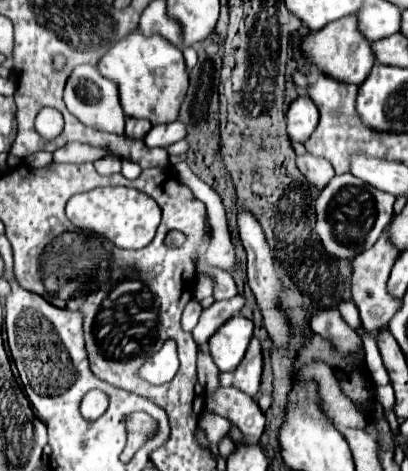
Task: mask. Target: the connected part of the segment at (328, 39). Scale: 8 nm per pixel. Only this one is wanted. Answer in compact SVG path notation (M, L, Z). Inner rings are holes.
M346 16L336 22L330 22L318 32L312 32L302 42L302 52L314 66L322 66L322 70L330 70L334 78L342 78L342 82L354 82L362 84L366 80L366 74L370 74L372 66L376 64L376 56L372 50L372 42L360 32L358 18Z

